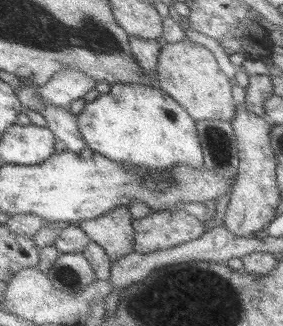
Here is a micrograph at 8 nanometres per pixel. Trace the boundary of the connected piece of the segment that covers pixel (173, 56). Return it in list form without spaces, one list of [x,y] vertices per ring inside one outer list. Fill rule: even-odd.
[[[187,37],[176,43],[166,42],[158,56],[156,73],[158,88],[175,99],[196,122],[209,119],[231,121],[234,117],[233,85],[219,69],[214,54],[206,46]]]

